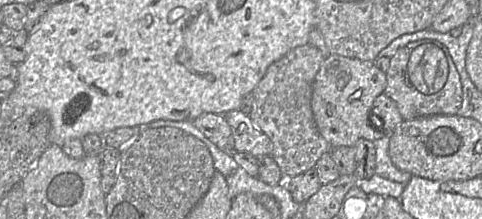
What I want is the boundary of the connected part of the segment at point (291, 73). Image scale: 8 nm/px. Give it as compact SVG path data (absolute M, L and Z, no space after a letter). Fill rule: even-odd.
M309 43L296 47L272 63L252 91L249 117L253 125L271 140L271 156L281 172L291 177L311 169L325 152L330 153L330 145L319 133L311 108L315 76L326 58Z

